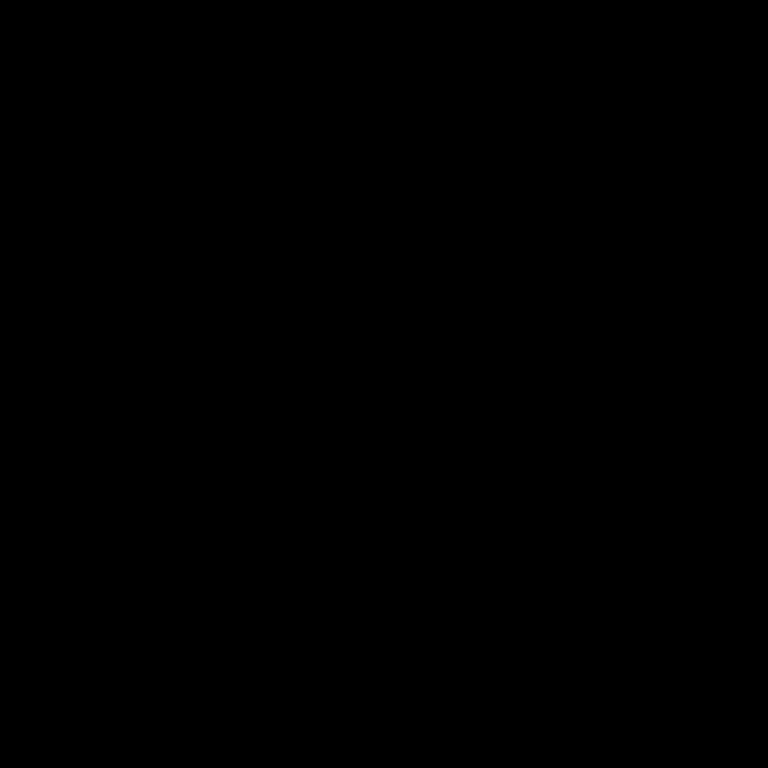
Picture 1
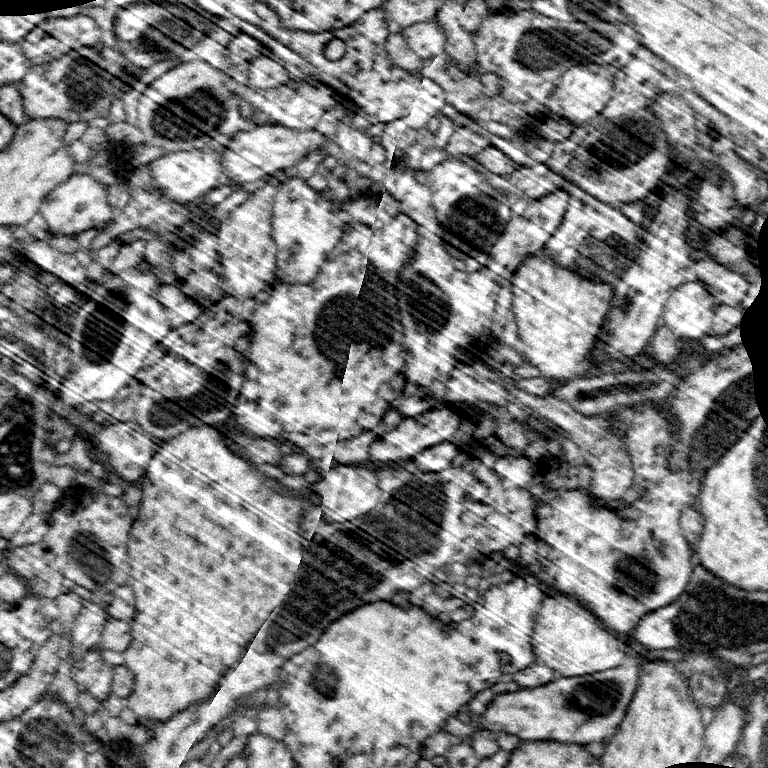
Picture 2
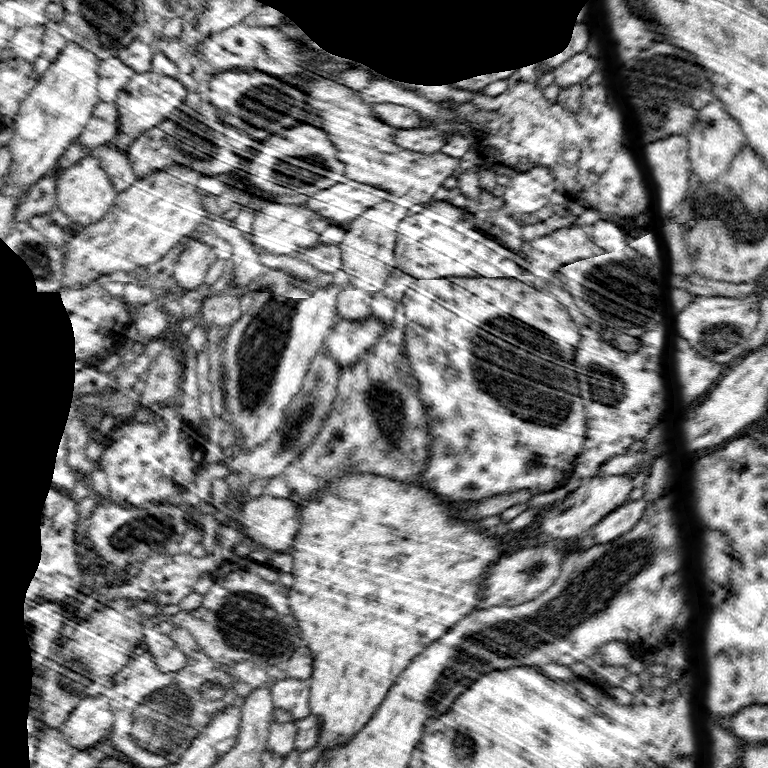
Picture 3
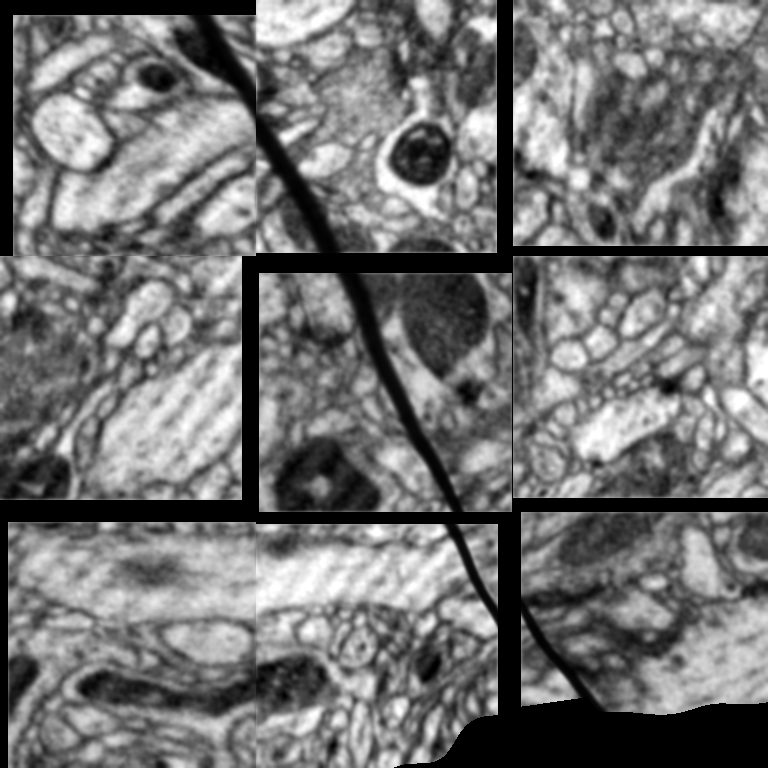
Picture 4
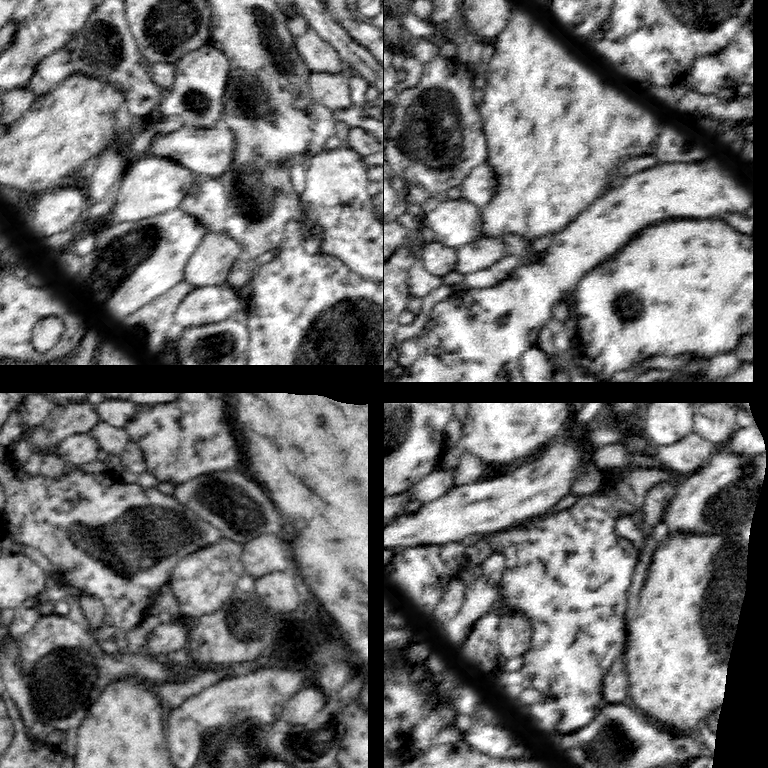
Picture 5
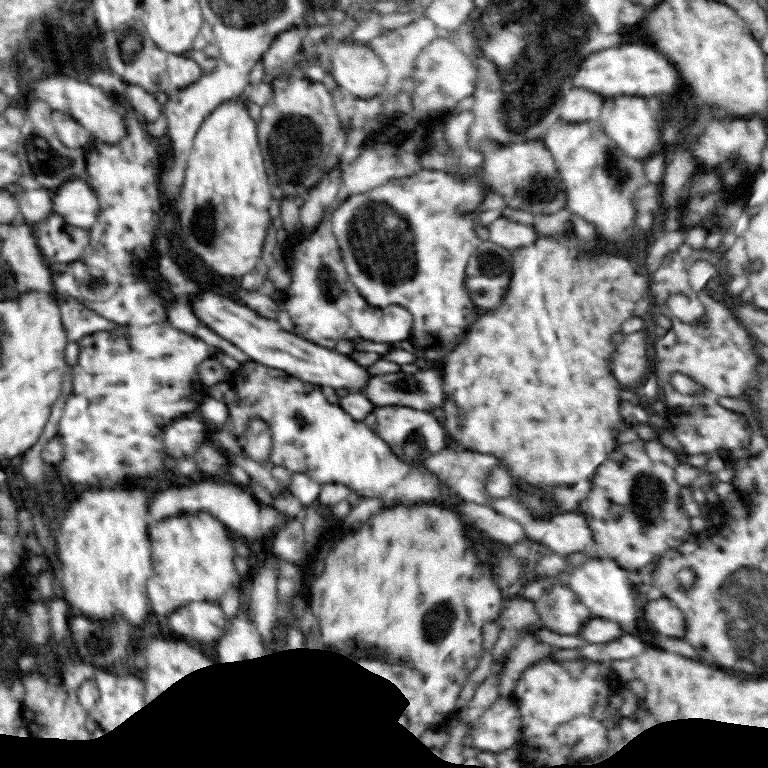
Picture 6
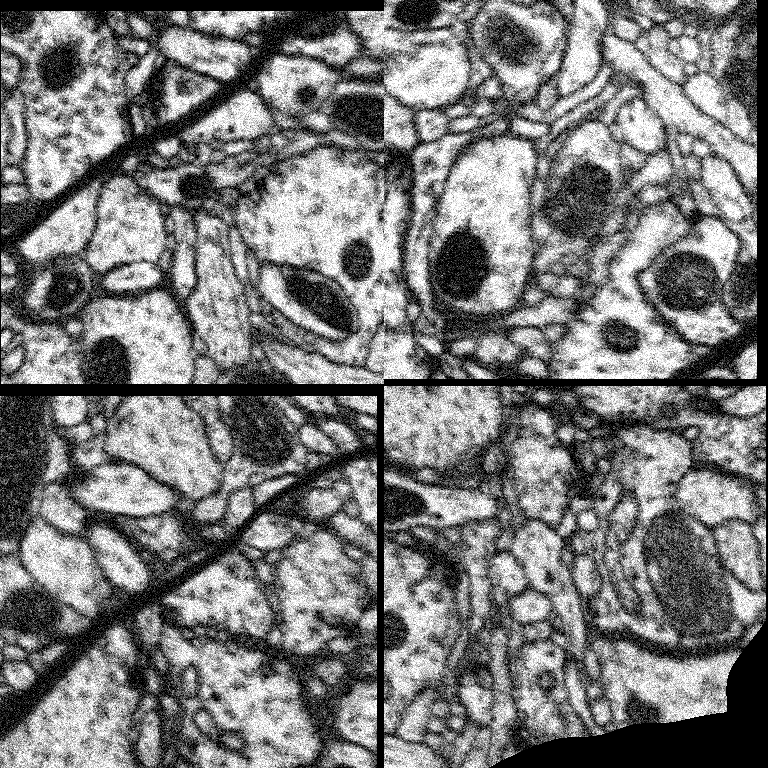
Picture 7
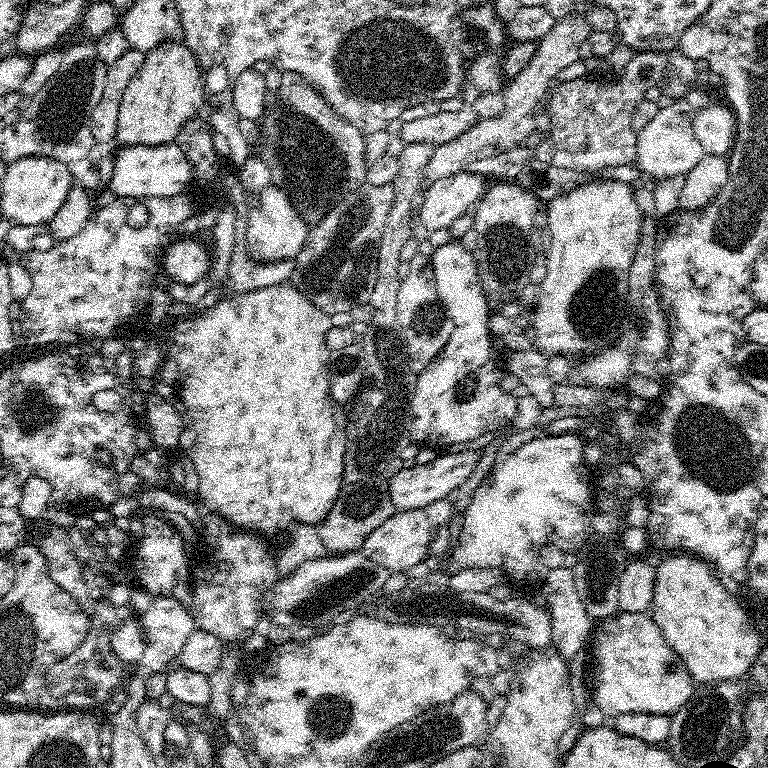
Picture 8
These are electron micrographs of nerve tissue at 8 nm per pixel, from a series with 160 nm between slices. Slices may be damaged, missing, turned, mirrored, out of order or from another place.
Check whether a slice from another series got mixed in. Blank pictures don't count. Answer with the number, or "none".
4

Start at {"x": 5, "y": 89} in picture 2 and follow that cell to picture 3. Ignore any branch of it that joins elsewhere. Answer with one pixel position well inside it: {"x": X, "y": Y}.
{"x": 116, "y": 162}

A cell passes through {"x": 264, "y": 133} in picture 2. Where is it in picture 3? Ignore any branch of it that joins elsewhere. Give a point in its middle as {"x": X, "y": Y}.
{"x": 345, "y": 201}

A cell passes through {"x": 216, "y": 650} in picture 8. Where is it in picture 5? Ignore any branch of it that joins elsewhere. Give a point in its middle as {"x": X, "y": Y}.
{"x": 483, "y": 252}

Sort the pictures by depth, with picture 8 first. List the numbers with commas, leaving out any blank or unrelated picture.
8, 7, 6, 5, 3, 2

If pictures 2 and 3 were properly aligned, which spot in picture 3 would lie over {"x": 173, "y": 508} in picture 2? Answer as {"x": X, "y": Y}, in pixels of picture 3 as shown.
{"x": 337, "y": 577}

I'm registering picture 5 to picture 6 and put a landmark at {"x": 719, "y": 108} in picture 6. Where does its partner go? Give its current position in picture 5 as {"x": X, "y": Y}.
{"x": 53, "y": 177}

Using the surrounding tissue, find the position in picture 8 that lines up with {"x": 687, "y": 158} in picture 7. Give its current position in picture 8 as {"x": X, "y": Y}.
{"x": 418, "y": 221}

